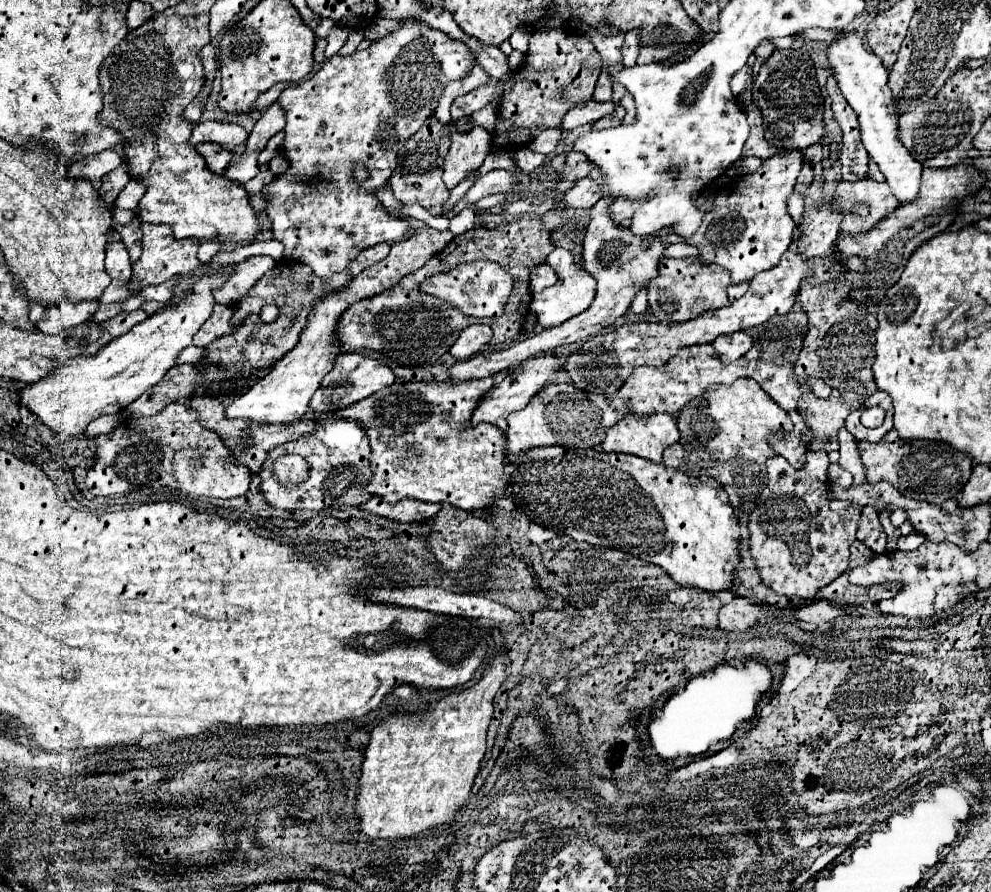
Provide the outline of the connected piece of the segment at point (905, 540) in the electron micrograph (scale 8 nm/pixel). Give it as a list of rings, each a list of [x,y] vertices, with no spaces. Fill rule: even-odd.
[[[911,531],[909,535],[905,535],[905,537],[901,537],[899,539],[899,549],[903,549],[903,551],[913,551],[913,549],[917,549],[919,545],[923,545],[925,543],[925,535],[923,533],[917,533],[917,531]]]

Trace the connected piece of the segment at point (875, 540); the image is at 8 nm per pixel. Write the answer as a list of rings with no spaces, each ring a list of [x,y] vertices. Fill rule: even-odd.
[[[871,505],[863,507],[863,513],[861,513],[861,519],[859,519],[859,529],[857,529],[857,539],[863,541],[875,553],[885,553],[887,535],[881,527],[877,509],[873,509]]]

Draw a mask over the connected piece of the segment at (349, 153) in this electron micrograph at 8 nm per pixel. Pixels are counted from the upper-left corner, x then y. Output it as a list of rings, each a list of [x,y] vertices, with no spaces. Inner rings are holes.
[[[405,23],[395,33],[373,41],[365,51],[327,59],[311,79],[291,85],[281,93],[279,105],[287,113],[283,155],[289,159],[289,169],[275,177],[263,191],[271,199],[267,213],[273,221],[273,237],[285,245],[287,259],[309,265],[315,275],[331,277],[343,271],[361,251],[383,241],[397,243],[413,231],[409,221],[391,217],[373,193],[389,181],[403,143],[435,113],[443,87],[449,81],[463,79],[473,65],[475,57],[465,43],[453,41],[437,29]],[[357,163],[363,163],[369,171],[363,183],[351,177]]]

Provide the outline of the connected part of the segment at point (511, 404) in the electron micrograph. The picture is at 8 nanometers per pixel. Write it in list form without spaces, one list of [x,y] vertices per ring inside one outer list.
[[[543,355],[543,357],[533,357],[529,361],[523,361],[517,369],[511,369],[511,373],[501,383],[497,383],[489,393],[485,393],[485,397],[481,397],[477,409],[473,411],[471,425],[491,423],[491,425],[495,425],[495,427],[499,427],[499,429],[505,431],[507,429],[507,417],[509,417],[509,413],[525,409],[525,405],[545,385],[545,381],[551,381],[551,379],[559,377],[559,373],[561,373],[561,361],[563,359],[559,359],[559,357]]]

